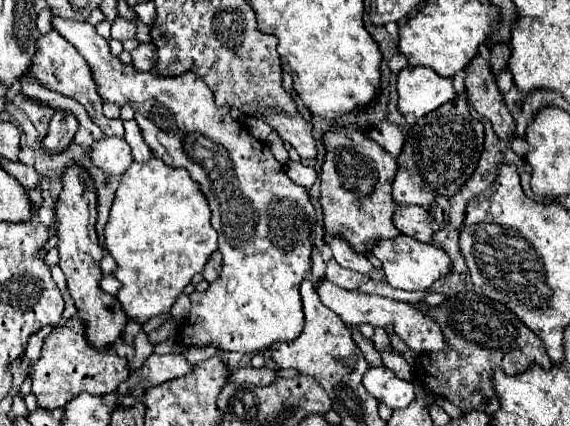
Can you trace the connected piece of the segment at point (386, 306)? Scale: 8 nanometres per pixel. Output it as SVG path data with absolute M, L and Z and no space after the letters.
M324 280L318 286L318 296L324 302L324 306L328 306L332 312L336 312L346 324L352 326L360 326L360 324L372 324L374 328L388 328L392 326L392 330L410 346L410 350L424 354L424 352L440 352L448 348L448 342L444 338L444 332L440 330L440 326L436 326L436 320L432 316L428 316L426 312L404 304L404 302L396 302L392 298L382 298L382 296L370 296L370 294L362 294L362 292L352 292L352 290L342 290L338 286L334 286L332 282Z

